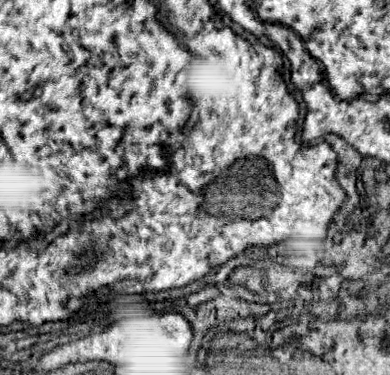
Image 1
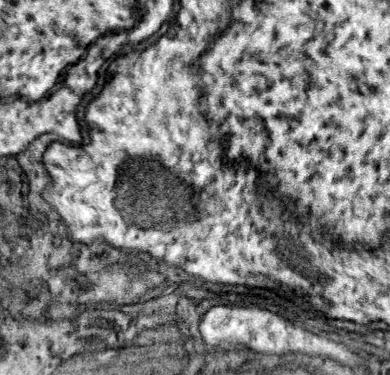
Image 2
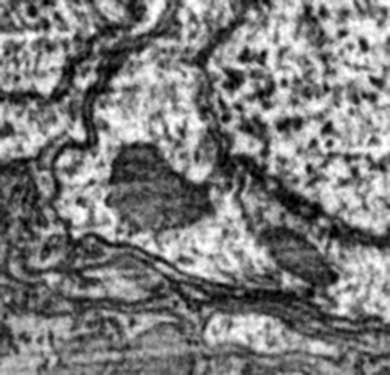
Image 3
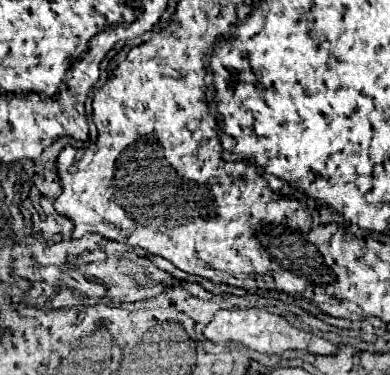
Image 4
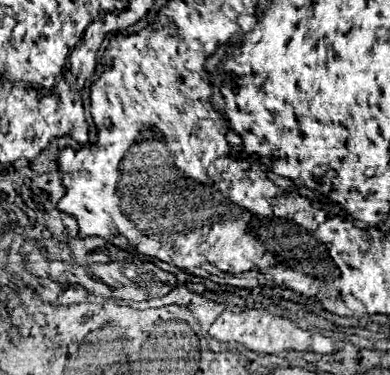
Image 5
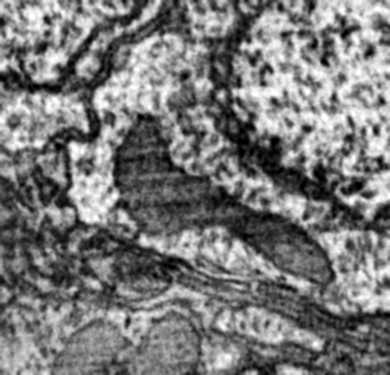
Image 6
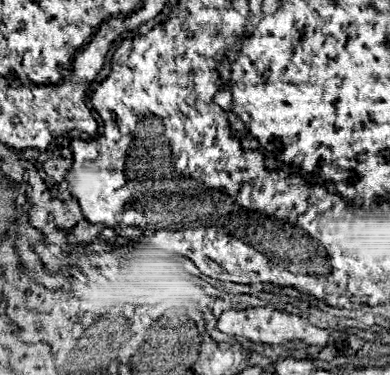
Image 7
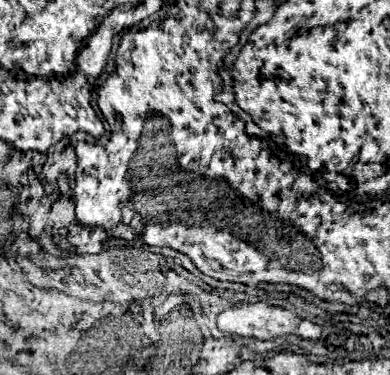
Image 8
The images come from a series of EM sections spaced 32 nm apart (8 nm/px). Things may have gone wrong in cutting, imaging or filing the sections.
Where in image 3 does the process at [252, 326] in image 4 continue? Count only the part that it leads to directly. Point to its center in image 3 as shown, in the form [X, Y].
[261, 334]

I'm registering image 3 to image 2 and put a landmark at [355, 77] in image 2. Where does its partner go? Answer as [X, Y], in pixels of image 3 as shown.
[351, 86]

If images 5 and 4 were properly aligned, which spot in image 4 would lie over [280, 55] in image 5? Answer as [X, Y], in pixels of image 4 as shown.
[280, 49]

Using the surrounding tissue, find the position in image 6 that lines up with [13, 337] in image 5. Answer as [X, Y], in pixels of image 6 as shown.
[1, 335]

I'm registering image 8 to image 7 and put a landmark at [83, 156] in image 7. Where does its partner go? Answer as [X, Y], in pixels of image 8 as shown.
[84, 162]

